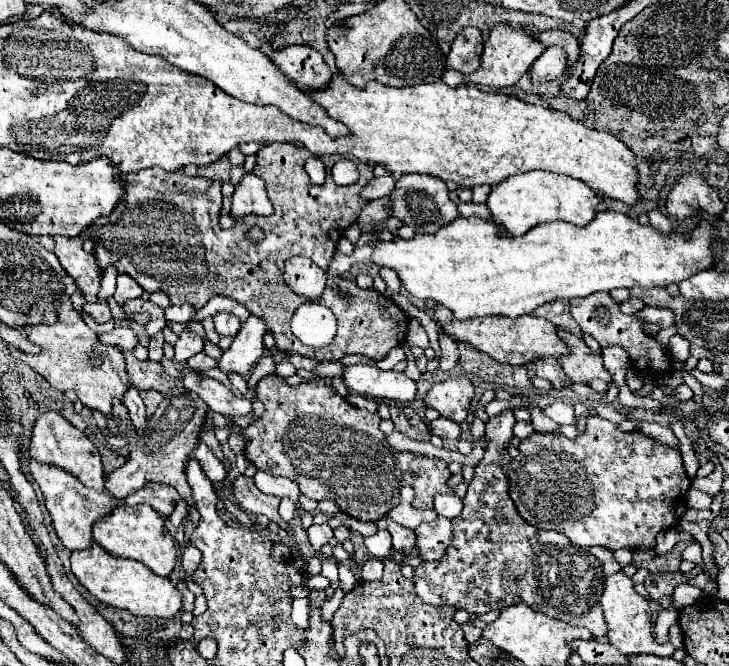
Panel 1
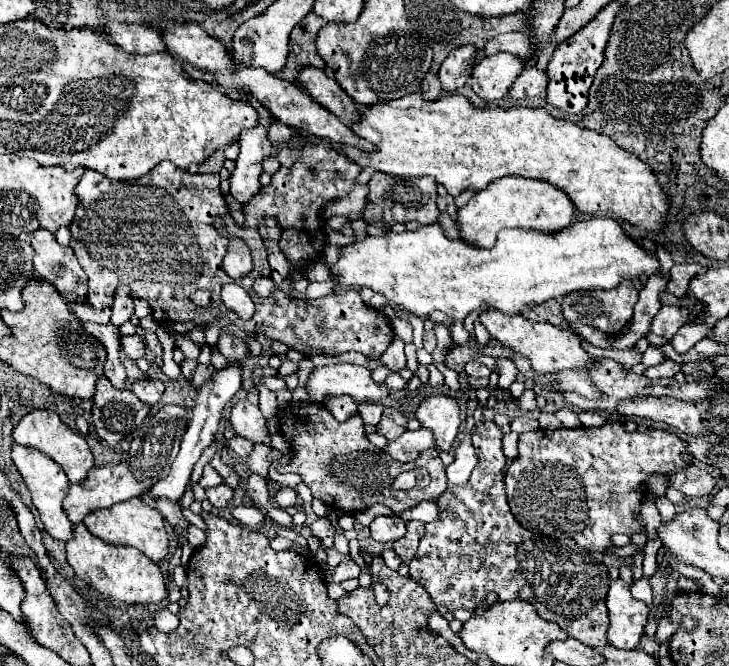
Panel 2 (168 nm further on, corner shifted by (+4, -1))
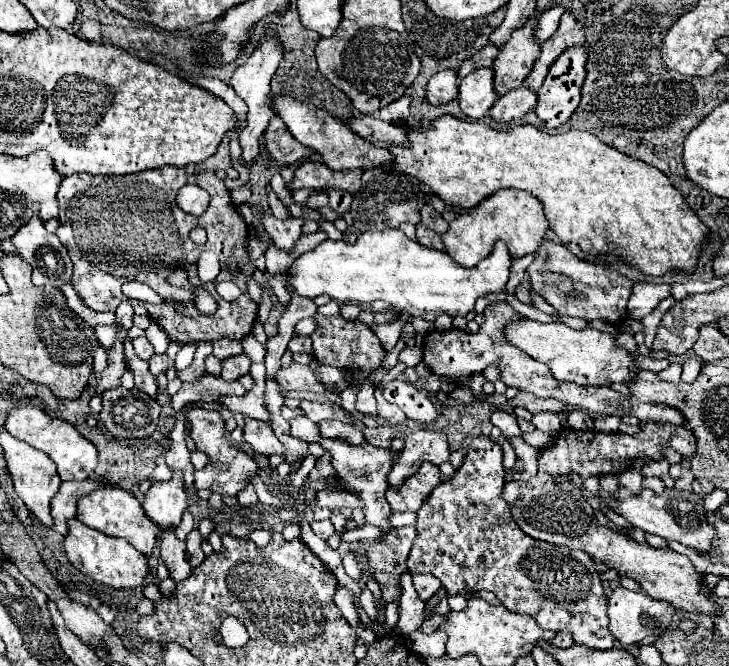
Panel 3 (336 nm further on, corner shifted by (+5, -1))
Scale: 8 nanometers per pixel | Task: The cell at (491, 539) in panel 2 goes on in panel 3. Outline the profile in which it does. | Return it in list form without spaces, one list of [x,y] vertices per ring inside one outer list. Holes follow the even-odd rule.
[[[475,436],[469,444],[467,456],[461,468],[443,484],[435,486],[423,508],[417,512],[417,538],[407,558],[409,572],[429,572],[441,580],[451,596],[461,594],[467,588],[491,590],[501,604],[515,614],[529,614],[545,630],[569,630],[575,644],[583,644],[593,650],[609,650],[615,646],[609,634],[607,598],[601,588],[599,572],[589,554],[571,548],[555,548],[553,544],[541,544],[531,536],[525,536],[511,516],[511,506],[503,498],[505,470],[501,466],[501,446],[493,444],[487,436]]]

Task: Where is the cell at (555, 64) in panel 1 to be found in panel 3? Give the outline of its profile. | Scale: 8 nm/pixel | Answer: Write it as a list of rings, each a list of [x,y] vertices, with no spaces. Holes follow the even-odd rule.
[[[519,86],[515,90],[507,92],[503,98],[499,98],[493,104],[489,116],[499,124],[507,124],[515,118],[521,118],[525,112],[533,110],[535,104],[537,104],[537,94],[529,92],[529,88]]]

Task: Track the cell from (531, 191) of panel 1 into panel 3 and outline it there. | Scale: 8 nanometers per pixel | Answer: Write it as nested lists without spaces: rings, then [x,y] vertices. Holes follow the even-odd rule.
[[[501,190],[495,192],[495,196],[489,196],[489,200],[481,202],[481,206],[467,210],[459,218],[455,218],[441,240],[445,244],[445,252],[457,264],[475,266],[493,252],[497,240],[503,240],[507,244],[513,258],[521,258],[535,252],[541,246],[541,240],[547,238],[547,232],[549,224],[545,224],[541,202],[535,196],[529,196],[529,192]]]

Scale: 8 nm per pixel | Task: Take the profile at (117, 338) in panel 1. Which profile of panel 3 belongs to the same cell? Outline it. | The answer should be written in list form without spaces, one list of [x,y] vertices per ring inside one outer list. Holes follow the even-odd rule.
[[[145,336],[135,338],[135,340],[133,340],[133,346],[135,346],[135,354],[137,354],[139,358],[143,358],[143,360],[149,360],[149,358],[155,354],[151,342],[149,342]]]

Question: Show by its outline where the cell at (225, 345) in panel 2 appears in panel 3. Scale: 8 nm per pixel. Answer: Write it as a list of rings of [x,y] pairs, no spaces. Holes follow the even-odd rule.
[[[245,354],[227,358],[227,360],[223,362],[223,372],[221,372],[223,380],[231,382],[231,380],[239,380],[241,376],[249,374],[249,364],[251,364],[251,360],[249,360]]]

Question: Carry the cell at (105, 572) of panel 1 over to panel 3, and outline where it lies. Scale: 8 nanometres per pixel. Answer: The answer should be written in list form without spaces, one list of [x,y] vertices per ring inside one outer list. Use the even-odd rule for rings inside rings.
[[[71,518],[67,524],[69,524],[69,534],[65,536],[65,554],[77,570],[81,570],[95,582],[113,588],[135,588],[143,584],[147,576],[147,558],[141,552],[137,552],[129,542],[121,538],[109,538],[99,530],[81,524],[75,518]]]

